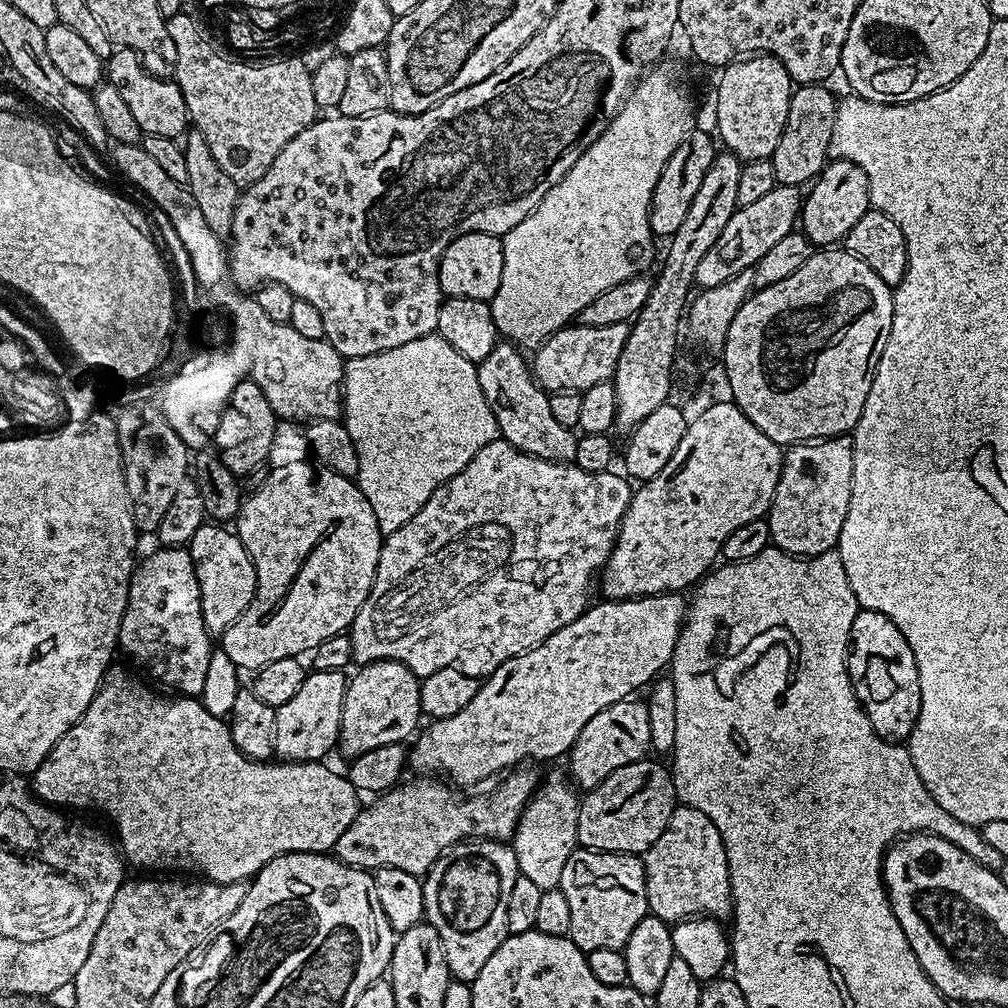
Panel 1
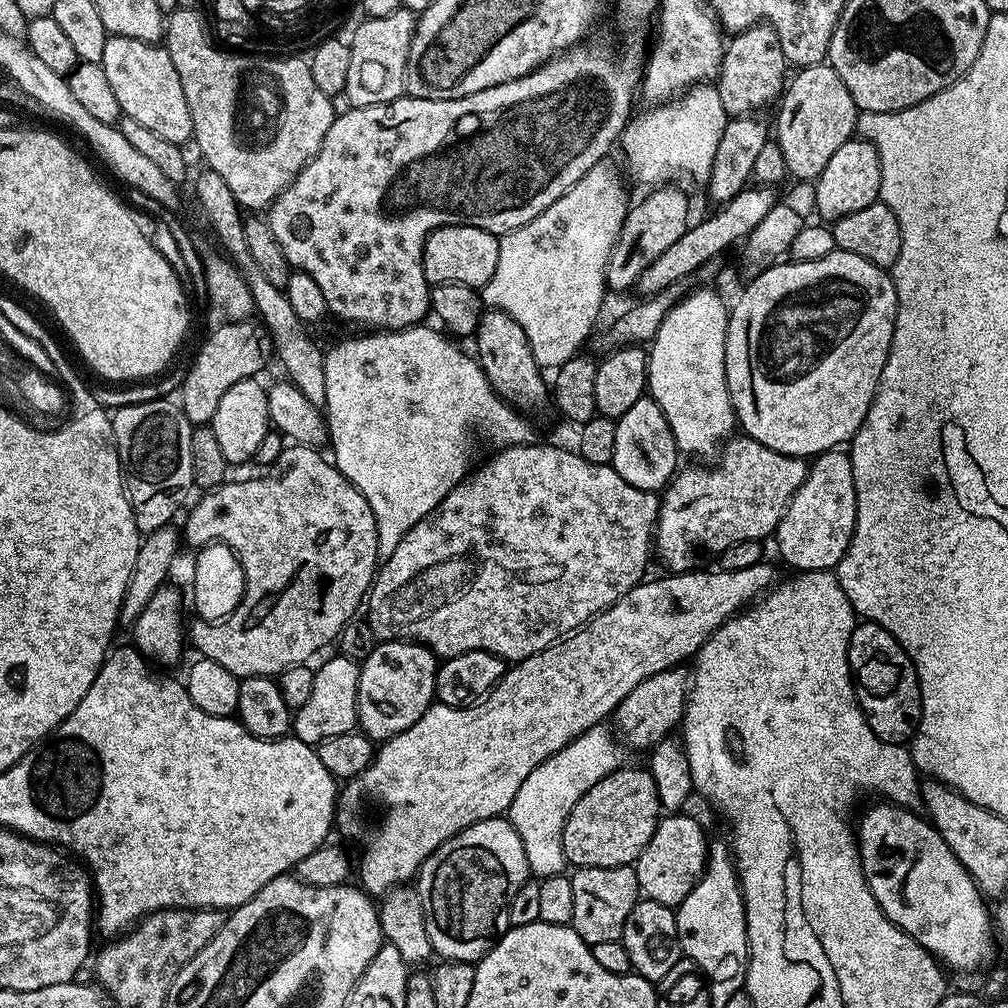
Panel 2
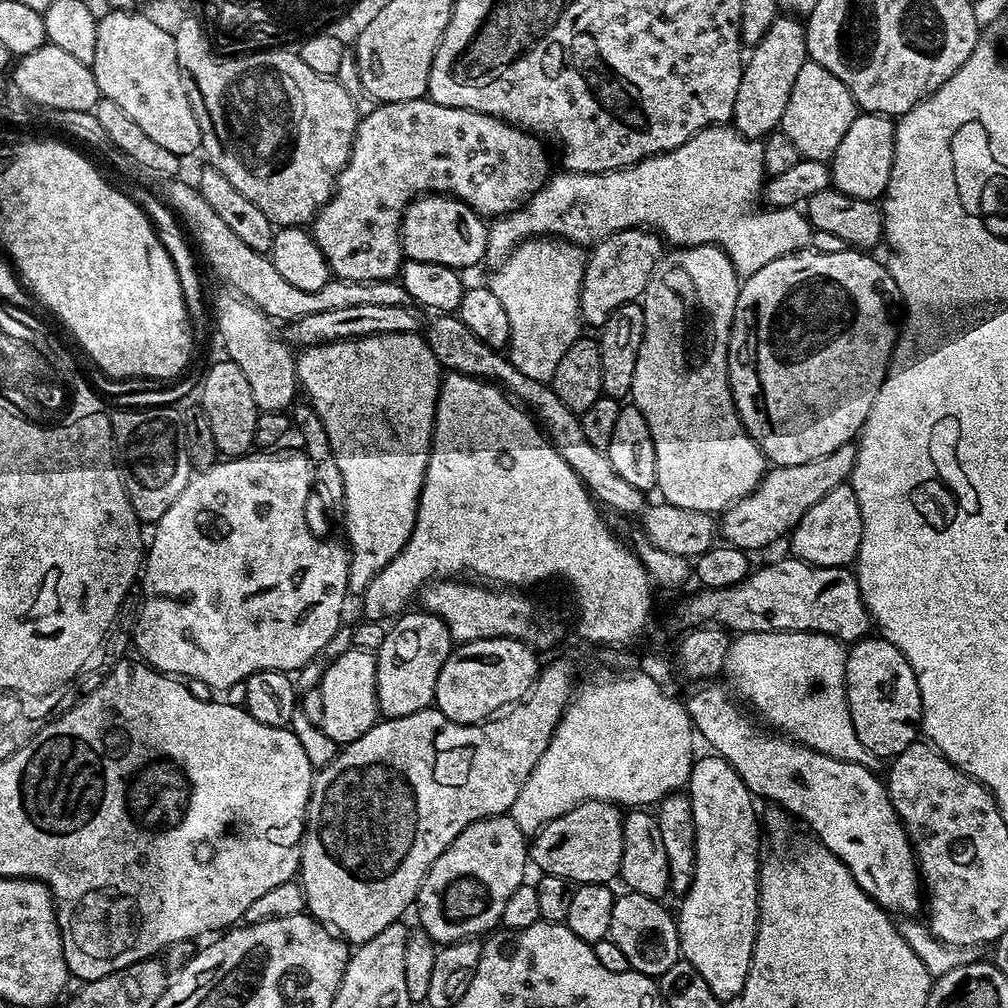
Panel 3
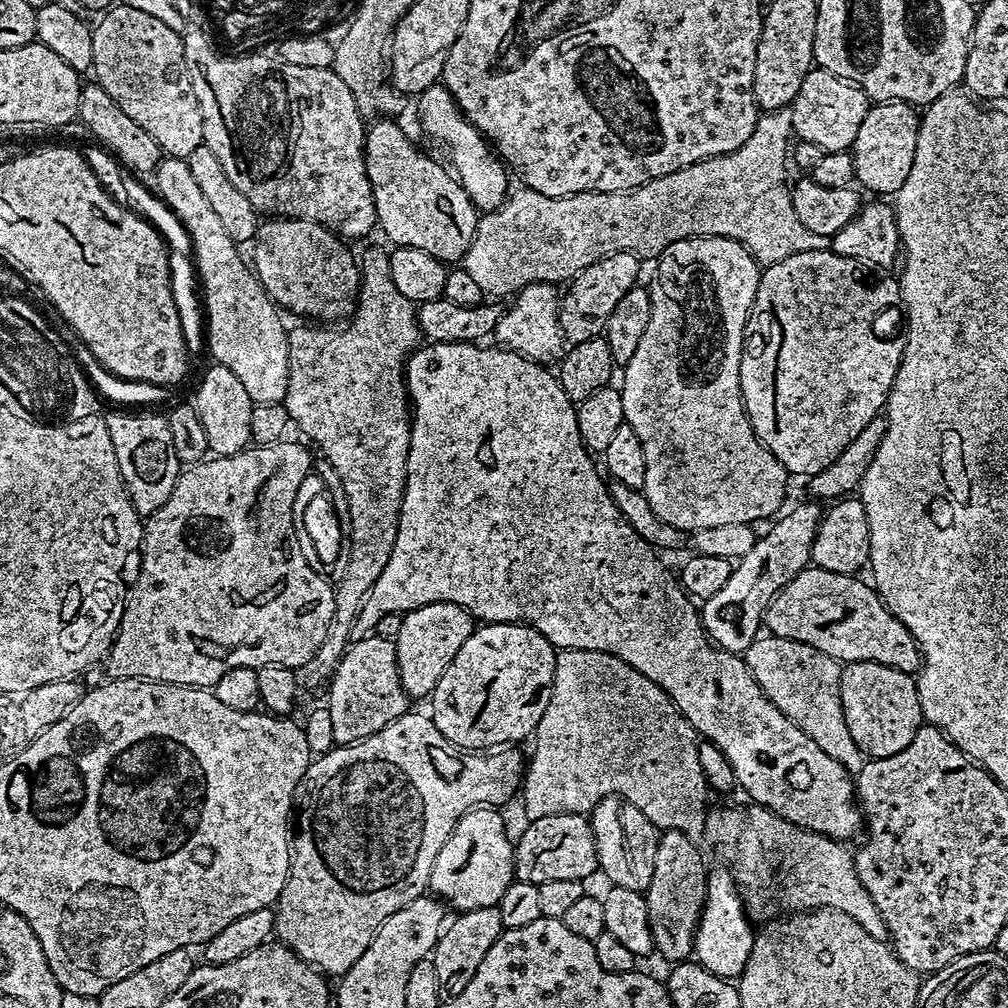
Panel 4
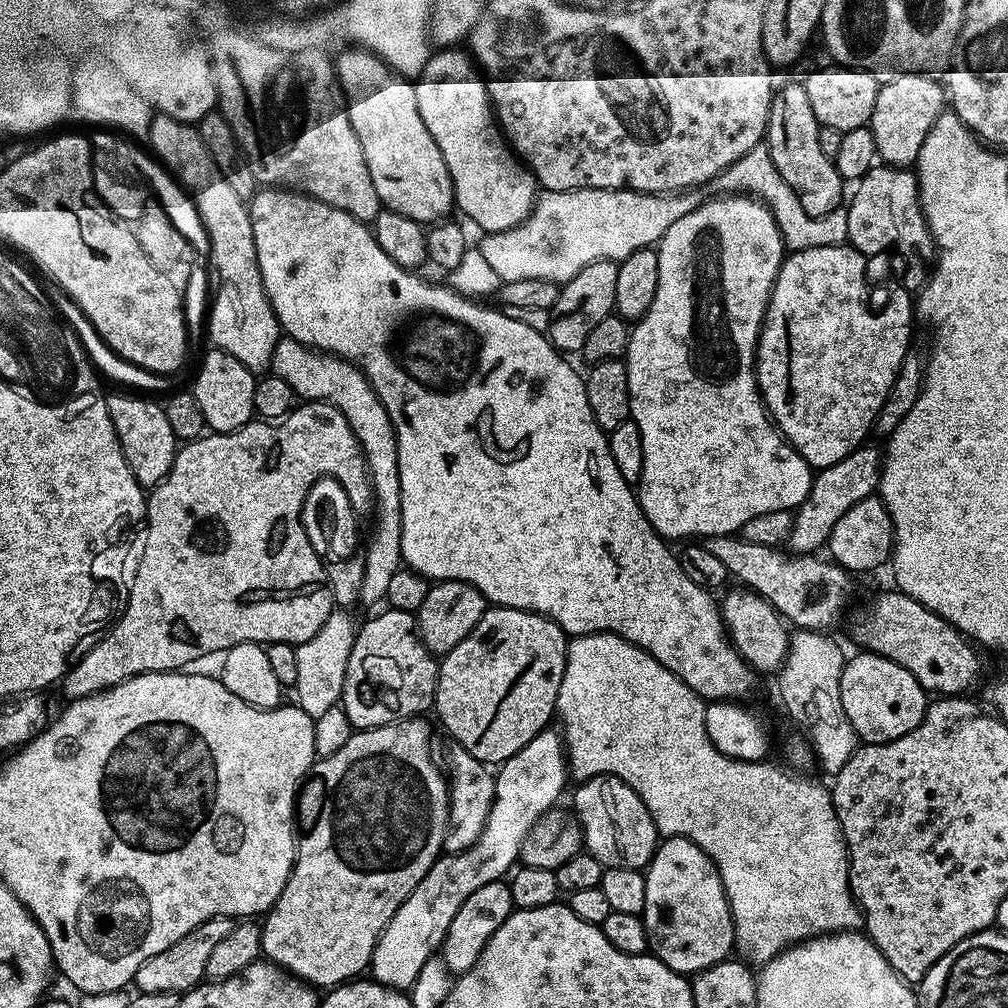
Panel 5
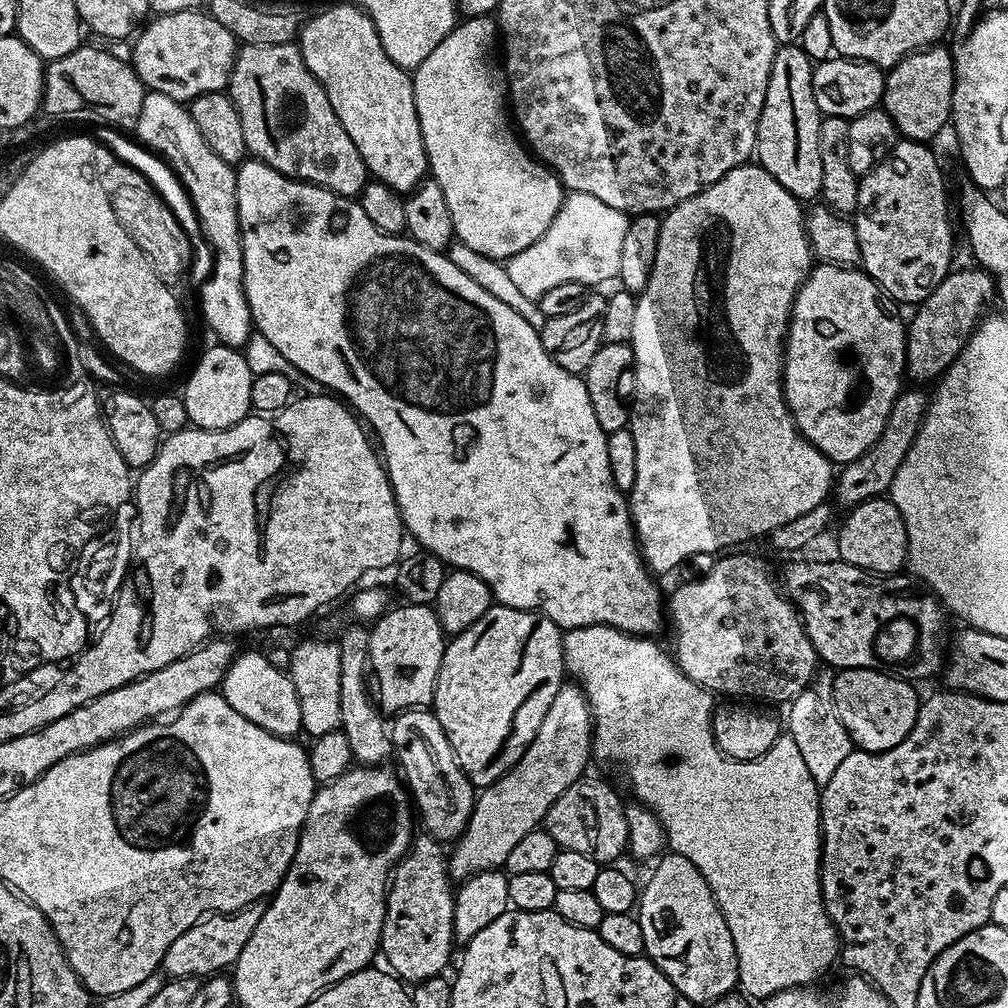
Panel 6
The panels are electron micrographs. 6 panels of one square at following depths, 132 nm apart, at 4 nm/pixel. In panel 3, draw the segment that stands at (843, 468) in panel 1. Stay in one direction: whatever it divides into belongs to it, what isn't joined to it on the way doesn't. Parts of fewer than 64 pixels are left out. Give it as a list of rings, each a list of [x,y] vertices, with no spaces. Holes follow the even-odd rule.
[[[845,482],[830,490],[822,502],[814,502],[806,514],[797,522],[790,533],[791,555],[797,560],[805,560],[815,568],[848,568],[853,563],[862,542],[862,514],[858,506],[856,492],[851,483]]]

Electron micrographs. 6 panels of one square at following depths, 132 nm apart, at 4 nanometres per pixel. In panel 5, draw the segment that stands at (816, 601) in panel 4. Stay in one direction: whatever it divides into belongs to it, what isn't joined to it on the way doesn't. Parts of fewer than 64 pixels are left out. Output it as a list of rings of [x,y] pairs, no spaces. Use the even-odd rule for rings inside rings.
[[[899,590],[891,591],[878,593],[865,608],[860,608],[853,614],[852,636],[860,643],[859,647],[870,652],[877,652],[880,656],[898,662],[898,666],[910,670],[910,674],[914,674],[914,678],[918,678],[918,682],[924,687],[925,693],[935,694],[940,698],[963,697],[971,693],[968,691],[979,682],[980,671],[984,668],[983,662],[980,661],[981,649],[968,637],[963,636],[953,624],[946,622],[926,606],[922,606],[922,602],[910,598]]]

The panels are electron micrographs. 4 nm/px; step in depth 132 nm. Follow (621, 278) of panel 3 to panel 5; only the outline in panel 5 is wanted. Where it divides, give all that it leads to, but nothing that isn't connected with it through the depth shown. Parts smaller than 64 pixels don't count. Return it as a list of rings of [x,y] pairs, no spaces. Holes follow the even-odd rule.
[[[614,260],[590,262],[590,266],[582,266],[574,278],[563,281],[558,302],[550,310],[550,319],[546,329],[548,341],[561,354],[579,353],[584,347],[586,338],[590,338],[590,330],[602,322],[602,318],[613,315],[616,303],[614,290],[618,283],[619,263]]]

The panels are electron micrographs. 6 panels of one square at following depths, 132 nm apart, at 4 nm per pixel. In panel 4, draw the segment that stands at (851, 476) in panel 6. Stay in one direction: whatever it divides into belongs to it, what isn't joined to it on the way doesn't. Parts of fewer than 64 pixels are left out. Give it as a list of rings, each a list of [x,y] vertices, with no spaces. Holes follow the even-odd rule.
[[[807,499],[801,504],[794,505],[788,513],[785,511],[777,515],[771,521],[773,524],[769,526],[768,533],[765,536],[763,533],[756,539],[754,546],[747,551],[746,555],[739,557],[729,581],[716,594],[707,597],[703,603],[702,610],[705,615],[716,614],[720,621],[732,622],[744,646],[749,645],[759,635],[762,628],[762,610],[767,608],[770,601],[801,570],[809,567],[822,508],[815,499]]]

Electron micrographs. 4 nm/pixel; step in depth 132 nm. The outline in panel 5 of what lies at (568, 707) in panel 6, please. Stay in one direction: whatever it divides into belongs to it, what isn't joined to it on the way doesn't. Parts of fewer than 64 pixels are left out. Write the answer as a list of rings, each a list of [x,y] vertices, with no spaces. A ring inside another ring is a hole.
[[[552,731],[539,732],[518,750],[518,754],[499,765],[495,773],[492,809],[474,846],[464,852],[441,855],[434,866],[430,866],[426,878],[414,886],[406,902],[398,906],[394,918],[390,918],[374,946],[370,976],[377,984],[397,990],[411,989],[422,966],[437,955],[446,938],[446,930],[450,930],[450,922],[454,922],[454,914],[462,910],[462,902],[466,902],[474,890],[495,880],[504,880],[517,867],[526,834],[530,834],[543,812],[551,812],[557,807],[556,799],[563,794],[564,783],[570,780],[564,741],[559,731]]]

